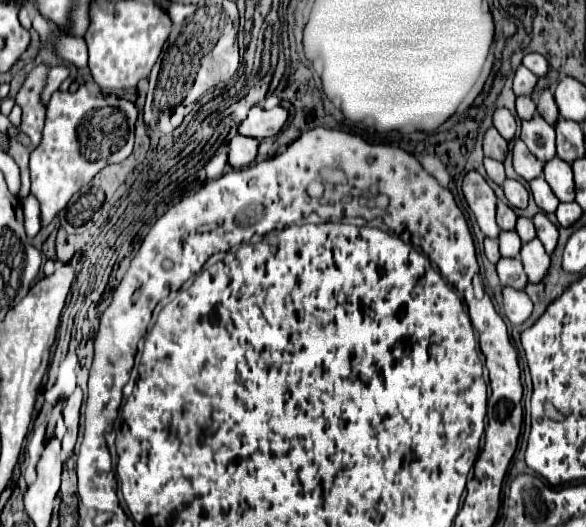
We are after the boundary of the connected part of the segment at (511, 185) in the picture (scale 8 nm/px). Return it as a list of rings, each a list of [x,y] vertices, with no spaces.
[[[518,180],[504,182],[504,194],[512,208],[526,208],[528,206],[528,190]]]

